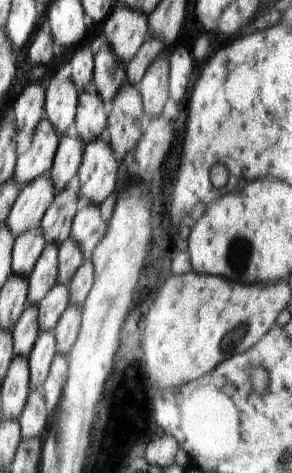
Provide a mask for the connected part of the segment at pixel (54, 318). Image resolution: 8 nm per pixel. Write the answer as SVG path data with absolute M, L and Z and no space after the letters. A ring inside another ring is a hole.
M58 283L58 286L54 286L54 290L44 298L39 306L41 332L56 334L56 328L70 305L71 288L69 285Z

